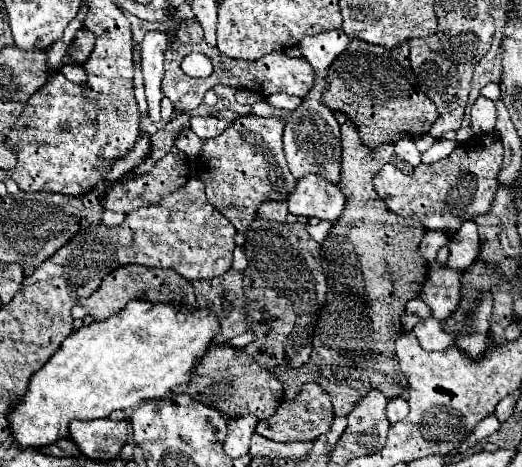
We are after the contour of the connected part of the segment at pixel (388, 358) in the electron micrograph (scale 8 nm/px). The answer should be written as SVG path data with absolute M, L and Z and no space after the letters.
M336 111L334 115L342 129L342 179L340 179L338 187L346 195L346 209L322 243L322 269L330 283L330 291L328 291L326 303L320 311L320 319L318 319L314 339L312 339L312 355L310 355L308 363L298 369L274 367L272 375L276 375L276 379L280 379L280 383L284 385L284 399L288 399L288 401L294 399L306 381L314 381L330 395L334 413L348 415L348 411L354 407L354 403L368 389L378 389L386 397L402 397L404 395L408 381L398 369L394 341L402 333L400 317L404 315L404 305L410 299L418 297L422 291L428 263L416 251L426 233L424 227L420 223L408 223L408 221L400 219L398 215L392 215L392 211L388 211L386 203L374 191L374 175L378 173L378 169L382 169L382 165L392 163L402 171L414 171L414 169L396 157L392 143L384 143L376 149L364 147L362 139L360 139L360 131L356 131L356 125L344 113Z

